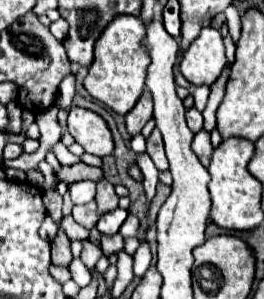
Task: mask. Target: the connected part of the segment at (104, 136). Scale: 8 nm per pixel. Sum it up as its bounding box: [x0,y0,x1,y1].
[68,106,114,158]

